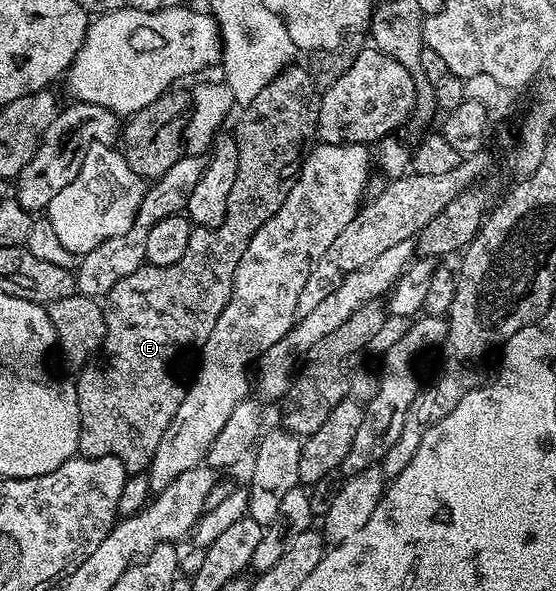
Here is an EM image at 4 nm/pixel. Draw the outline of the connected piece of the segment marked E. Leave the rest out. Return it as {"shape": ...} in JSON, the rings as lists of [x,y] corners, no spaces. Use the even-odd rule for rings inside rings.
{"shape":[[[295,67],[283,69],[250,105],[242,109],[243,117],[233,129],[237,146],[237,178],[233,181],[233,190],[229,190],[223,221],[216,228],[196,227],[189,238],[189,246],[185,246],[181,262],[173,262],[173,266],[164,268],[141,267],[129,274],[129,278],[121,278],[121,282],[107,293],[107,333],[101,349],[102,355],[107,355],[107,361],[100,368],[83,370],[88,372],[81,373],[79,381],[73,384],[79,403],[79,452],[82,455],[112,456],[121,461],[131,474],[143,474],[150,469],[153,454],[157,454],[157,446],[161,446],[161,438],[165,438],[165,430],[169,430],[177,406],[181,406],[183,401],[185,384],[175,377],[175,359],[190,348],[198,349],[209,334],[213,334],[213,326],[217,326],[217,318],[221,318],[221,310],[225,310],[231,297],[233,274],[237,262],[241,262],[241,254],[245,254],[253,234],[257,234],[257,230],[261,230],[261,226],[281,210],[303,169],[303,157],[316,139],[321,92],[314,75],[306,67]]]}

